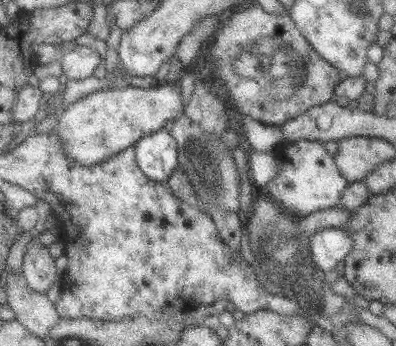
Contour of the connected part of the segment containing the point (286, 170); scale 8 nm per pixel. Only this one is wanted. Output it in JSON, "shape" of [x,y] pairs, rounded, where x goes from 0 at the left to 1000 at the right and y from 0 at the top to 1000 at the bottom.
{"shape":[[[760,402],[725,413],[692,439],[707,471],[707,494],[662,555],[689,572],[689,587],[699,587],[699,598],[722,616],[763,627],[788,610],[856,595],[856,564],[879,529],[854,491],[841,448],[826,442],[816,422],[806,405]]]}

